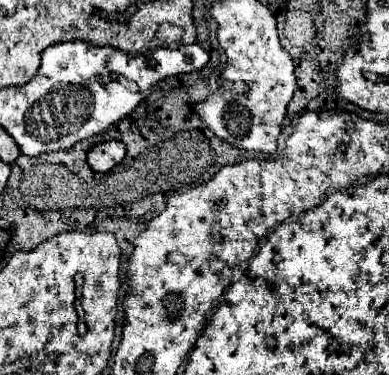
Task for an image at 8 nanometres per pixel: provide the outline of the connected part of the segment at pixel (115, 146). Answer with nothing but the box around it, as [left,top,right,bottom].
[87,139,125,173]

